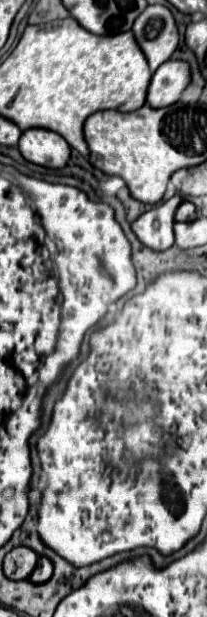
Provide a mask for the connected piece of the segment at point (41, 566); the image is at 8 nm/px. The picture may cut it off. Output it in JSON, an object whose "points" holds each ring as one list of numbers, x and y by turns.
{"points":[[40,558,40,560,38,560,38,566,36,566,34,572,30,574,30,582,42,584,42,582,50,580,50,576,52,576,52,564,50,564,50,560,48,560,48,558]]}

